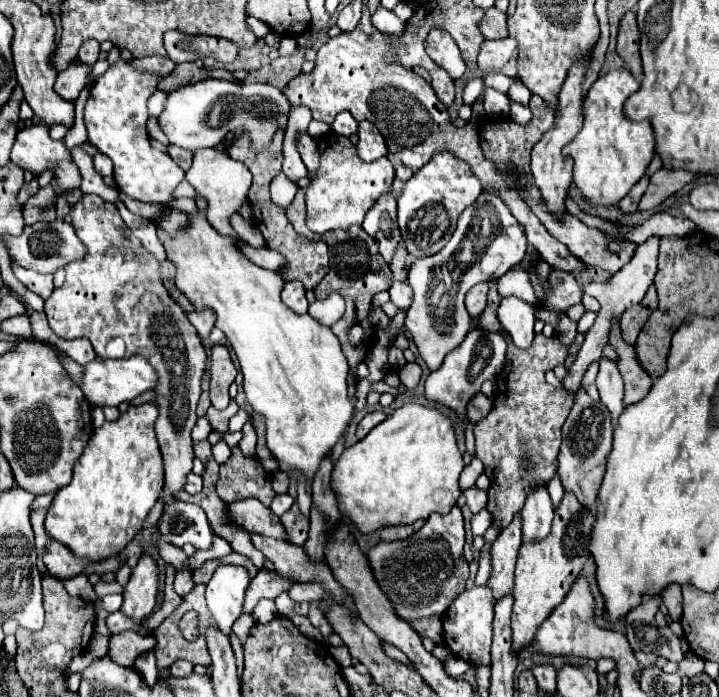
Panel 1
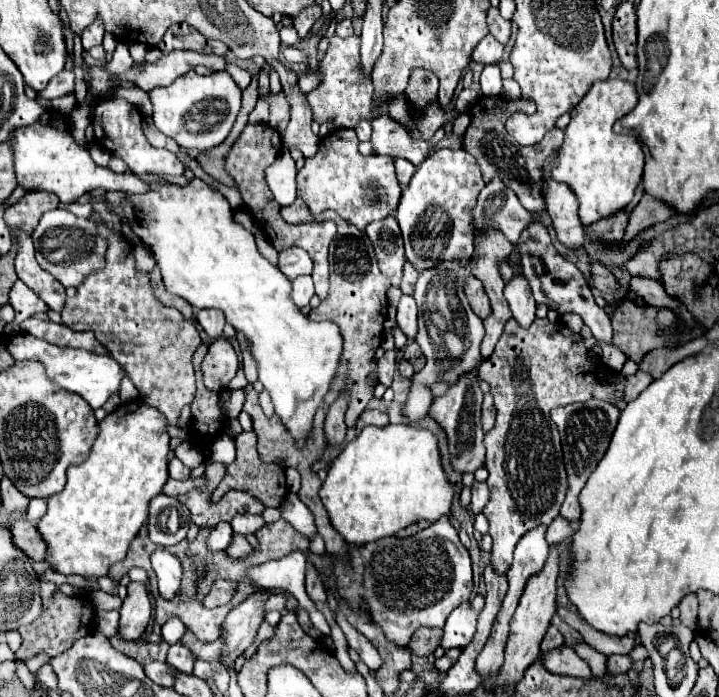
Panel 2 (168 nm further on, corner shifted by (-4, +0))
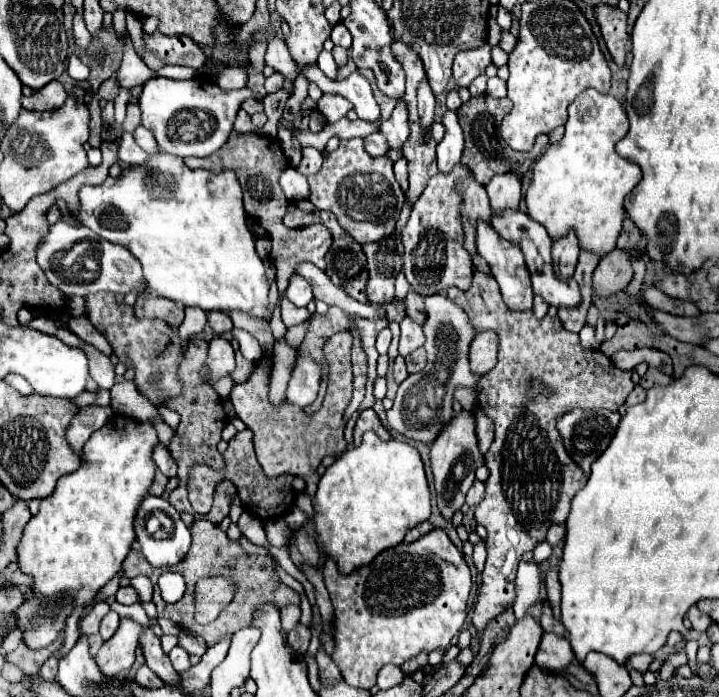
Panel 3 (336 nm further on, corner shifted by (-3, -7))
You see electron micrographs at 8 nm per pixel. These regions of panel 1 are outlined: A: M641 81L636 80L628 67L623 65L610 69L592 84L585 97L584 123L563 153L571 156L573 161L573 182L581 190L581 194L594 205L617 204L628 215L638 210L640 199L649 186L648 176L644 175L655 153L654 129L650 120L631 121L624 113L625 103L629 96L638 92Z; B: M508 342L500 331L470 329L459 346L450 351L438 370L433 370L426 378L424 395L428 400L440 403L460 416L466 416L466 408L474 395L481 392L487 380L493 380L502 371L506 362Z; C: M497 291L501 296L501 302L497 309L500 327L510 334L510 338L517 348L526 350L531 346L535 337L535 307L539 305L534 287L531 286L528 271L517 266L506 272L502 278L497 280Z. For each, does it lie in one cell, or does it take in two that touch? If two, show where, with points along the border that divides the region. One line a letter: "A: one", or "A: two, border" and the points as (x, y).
A: two, border (645, 175), (623, 196), (618, 204)
B: one
C: two, border (501, 298), (514, 295), (535, 306)

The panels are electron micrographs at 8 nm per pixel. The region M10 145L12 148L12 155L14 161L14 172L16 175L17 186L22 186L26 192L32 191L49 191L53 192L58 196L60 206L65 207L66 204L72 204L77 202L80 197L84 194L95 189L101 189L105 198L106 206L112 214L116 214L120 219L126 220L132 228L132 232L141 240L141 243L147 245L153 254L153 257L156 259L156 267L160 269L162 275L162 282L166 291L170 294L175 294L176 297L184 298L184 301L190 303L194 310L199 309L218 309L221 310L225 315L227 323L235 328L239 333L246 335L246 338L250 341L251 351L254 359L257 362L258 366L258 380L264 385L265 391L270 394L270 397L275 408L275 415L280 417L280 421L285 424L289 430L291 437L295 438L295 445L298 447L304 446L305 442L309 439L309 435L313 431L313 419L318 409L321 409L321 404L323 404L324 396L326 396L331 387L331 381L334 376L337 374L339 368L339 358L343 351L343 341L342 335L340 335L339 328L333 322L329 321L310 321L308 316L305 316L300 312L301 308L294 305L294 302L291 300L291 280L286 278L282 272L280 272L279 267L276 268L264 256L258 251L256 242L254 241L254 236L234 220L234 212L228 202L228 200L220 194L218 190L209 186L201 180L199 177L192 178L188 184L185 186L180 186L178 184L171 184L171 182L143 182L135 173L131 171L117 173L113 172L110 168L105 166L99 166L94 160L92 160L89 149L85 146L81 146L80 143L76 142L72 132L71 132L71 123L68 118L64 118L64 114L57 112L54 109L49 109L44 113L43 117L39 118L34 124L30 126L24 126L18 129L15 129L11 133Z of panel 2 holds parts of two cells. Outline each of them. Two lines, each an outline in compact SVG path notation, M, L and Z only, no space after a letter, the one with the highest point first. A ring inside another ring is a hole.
M49 109L34 124L15 129L11 133L10 145L14 161L17 186L26 192L49 191L58 196L60 206L77 202L84 194L95 189L125 191L129 195L147 192L147 183L131 171L117 173L110 168L99 166L92 160L89 149L76 142L71 123L64 114Z
M199 177L192 178L185 186L178 184L171 184L171 182L148 182L147 192L142 194L129 195L125 191L105 191L103 192L106 206L112 214L116 214L120 219L126 220L132 228L132 232L141 240L141 243L147 245L156 259L156 267L160 269L162 275L162 282L166 291L170 294L175 294L176 297L184 298L184 301L190 303L194 310L199 309L218 309L225 315L227 323L235 328L239 333L246 335L246 338L250 341L251 351L258 366L258 380L264 385L265 391L270 394L270 397L275 408L275 415L280 417L280 421L285 424L289 430L291 437L295 438L295 445L298 447L304 446L305 442L309 439L309 435L313 431L313 419L318 409L321 409L324 396L326 396L331 387L331 381L337 374L339 368L339 358L343 351L342 335L340 335L339 328L333 322L329 321L310 321L308 316L305 316L300 312L301 308L294 305L291 300L291 280L286 278L279 267L276 268L264 256L258 251L254 236L234 220L234 212L228 202L228 200L220 194L218 190L209 186L201 180Z

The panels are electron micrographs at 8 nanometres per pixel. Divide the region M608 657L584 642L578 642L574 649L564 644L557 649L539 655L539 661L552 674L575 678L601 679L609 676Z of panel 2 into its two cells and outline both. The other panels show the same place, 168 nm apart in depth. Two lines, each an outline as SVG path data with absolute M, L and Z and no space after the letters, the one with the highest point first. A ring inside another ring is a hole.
M578 642L578 644L574 646L574 650L588 663L594 678L601 679L604 678L604 676L609 676L607 667L609 656L601 654L598 650L584 642Z
M566 644L546 653L541 653L539 655L539 661L552 674L582 679L593 678L588 663L574 649Z

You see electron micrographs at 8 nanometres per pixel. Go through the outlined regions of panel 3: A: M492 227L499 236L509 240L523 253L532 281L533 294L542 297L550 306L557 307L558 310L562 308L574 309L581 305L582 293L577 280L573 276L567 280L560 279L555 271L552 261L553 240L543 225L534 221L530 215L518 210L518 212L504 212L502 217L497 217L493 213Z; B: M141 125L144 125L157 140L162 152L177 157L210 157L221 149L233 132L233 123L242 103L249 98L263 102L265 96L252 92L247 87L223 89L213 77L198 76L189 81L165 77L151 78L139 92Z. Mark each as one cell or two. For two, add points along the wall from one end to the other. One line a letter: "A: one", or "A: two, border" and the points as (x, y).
A: one
B: one

